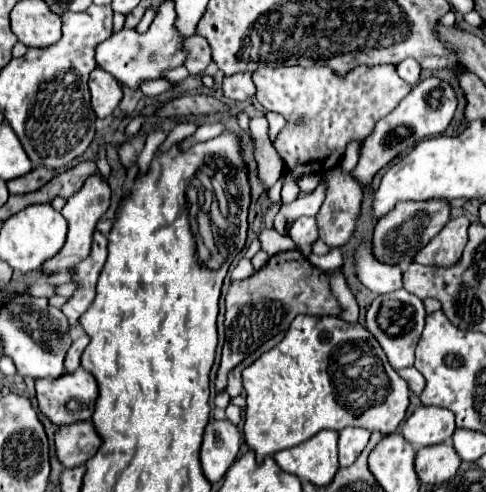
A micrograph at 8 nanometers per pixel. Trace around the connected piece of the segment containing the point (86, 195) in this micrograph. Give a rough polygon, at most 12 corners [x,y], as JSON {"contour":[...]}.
{"contour":[[96,172],[66,198],[68,236],[46,272],[68,270],[90,254],[110,186]]}

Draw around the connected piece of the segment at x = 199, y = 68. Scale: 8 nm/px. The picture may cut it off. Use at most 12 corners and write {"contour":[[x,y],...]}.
{"contour":[[198,34],[186,38],[184,66],[190,76],[212,62],[210,46]]}

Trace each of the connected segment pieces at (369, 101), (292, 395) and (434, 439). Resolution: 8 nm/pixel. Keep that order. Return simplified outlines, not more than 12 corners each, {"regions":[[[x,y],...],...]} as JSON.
{"regions":[[[390,64],[258,70],[256,100],[286,118],[274,148],[284,204],[412,88]],[[296,316],[244,368],[258,462],[324,428],[388,436],[408,384],[364,326]],[[416,408],[402,436],[424,448],[446,442],[456,430],[446,408]]]}

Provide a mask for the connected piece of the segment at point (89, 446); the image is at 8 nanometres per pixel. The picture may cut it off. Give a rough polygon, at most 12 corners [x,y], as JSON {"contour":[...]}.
{"contour":[[90,420],[56,432],[66,468],[90,460],[102,438]]}

